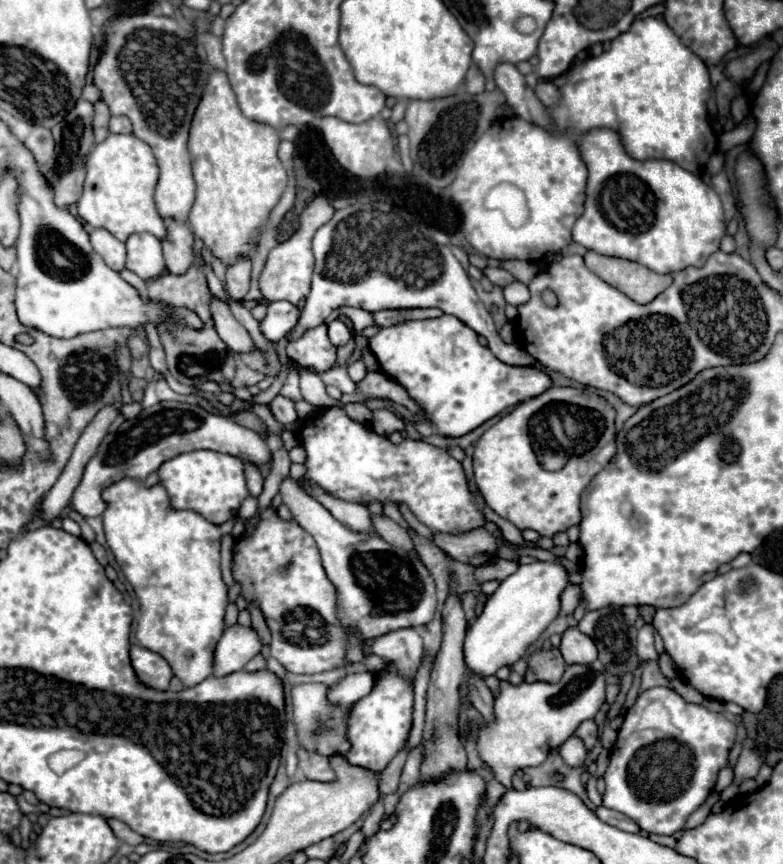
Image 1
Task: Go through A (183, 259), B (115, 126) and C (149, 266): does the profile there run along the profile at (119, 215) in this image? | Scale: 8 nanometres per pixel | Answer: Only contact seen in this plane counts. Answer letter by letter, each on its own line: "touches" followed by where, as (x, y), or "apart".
A: touches (165, 230)
B: touches (120, 133)
C: touches (143, 231)

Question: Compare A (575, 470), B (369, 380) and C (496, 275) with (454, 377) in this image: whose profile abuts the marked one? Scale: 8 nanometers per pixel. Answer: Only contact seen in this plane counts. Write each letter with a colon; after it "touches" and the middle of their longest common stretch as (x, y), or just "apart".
A: touches (523, 401)
B: touches (402, 386)
C: apart

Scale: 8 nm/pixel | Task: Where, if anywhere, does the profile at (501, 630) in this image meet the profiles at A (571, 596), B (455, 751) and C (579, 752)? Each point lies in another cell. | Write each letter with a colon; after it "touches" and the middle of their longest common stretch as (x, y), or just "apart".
A: touches (559, 599)
B: touches (463, 663)
C: apart

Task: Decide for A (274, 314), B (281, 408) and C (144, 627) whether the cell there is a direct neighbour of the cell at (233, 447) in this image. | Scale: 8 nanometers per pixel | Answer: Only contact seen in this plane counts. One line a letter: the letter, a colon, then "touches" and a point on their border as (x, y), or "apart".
A: apart
B: apart
C: touches (110, 485)

